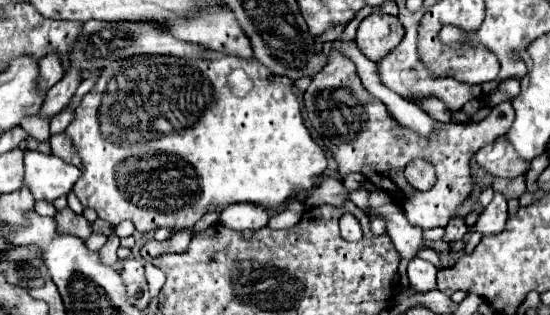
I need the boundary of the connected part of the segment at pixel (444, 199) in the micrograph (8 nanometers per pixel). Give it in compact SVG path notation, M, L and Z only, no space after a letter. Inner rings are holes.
M340 40L334 42L330 50L330 60L324 66L322 74L312 78L310 88L304 92L304 106L308 112L308 120L312 128L320 134L326 148L332 152L338 162L338 172L346 178L352 172L362 174L368 182L388 192L394 202L404 210L406 218L420 226L428 228L444 228L454 216L458 206L472 192L472 176L470 176L470 158L482 146L490 144L498 136L504 136L514 122L514 108L510 102L502 102L492 108L490 116L476 124L434 124L430 136L418 136L416 132L400 126L388 108L374 98L360 82L356 66L350 58L338 52ZM414 158L428 158L436 166L436 186L434 190L420 192L412 188L402 170Z

